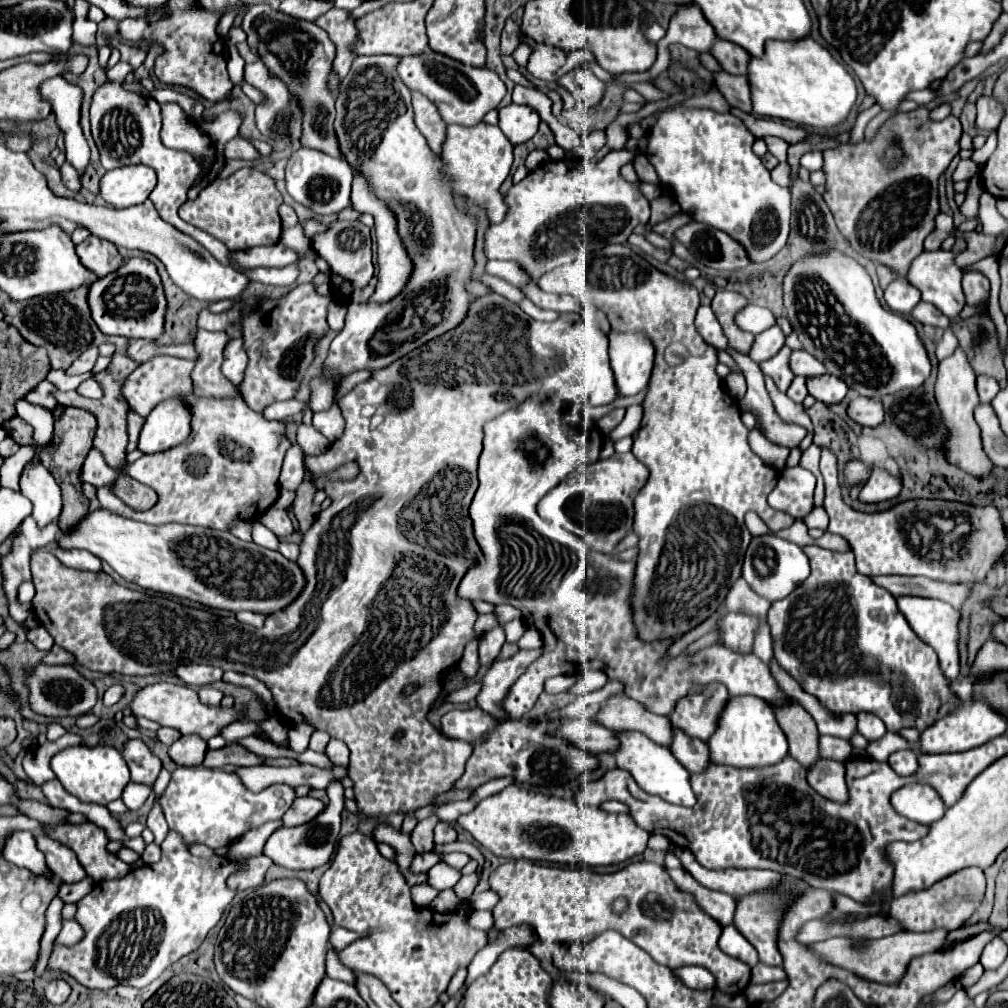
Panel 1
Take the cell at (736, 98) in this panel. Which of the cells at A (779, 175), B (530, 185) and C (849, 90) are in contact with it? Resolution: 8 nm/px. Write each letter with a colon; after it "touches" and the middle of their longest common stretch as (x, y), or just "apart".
A: apart
B: apart
C: touches (750, 92)

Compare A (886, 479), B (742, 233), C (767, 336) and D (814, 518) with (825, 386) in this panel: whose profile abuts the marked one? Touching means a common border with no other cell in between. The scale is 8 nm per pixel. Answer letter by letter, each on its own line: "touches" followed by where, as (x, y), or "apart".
A: apart
B: apart
C: apart
D: apart

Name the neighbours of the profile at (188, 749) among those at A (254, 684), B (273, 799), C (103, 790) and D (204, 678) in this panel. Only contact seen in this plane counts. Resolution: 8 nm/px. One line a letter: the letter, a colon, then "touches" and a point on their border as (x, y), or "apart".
A: apart
B: touches (190, 766)
C: apart
D: apart

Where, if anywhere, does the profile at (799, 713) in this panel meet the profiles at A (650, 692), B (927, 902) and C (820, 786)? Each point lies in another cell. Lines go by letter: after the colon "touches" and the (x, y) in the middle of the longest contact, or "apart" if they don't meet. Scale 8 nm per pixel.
A: touches (784, 705)
B: apart
C: touches (813, 764)

